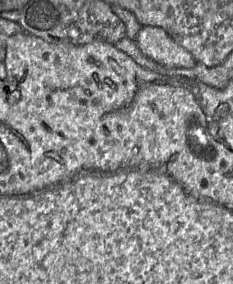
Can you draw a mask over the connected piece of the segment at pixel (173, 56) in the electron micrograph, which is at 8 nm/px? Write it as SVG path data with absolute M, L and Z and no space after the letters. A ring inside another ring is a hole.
M143 26L135 42L142 53L153 61L170 68L192 68L197 61L162 27Z

